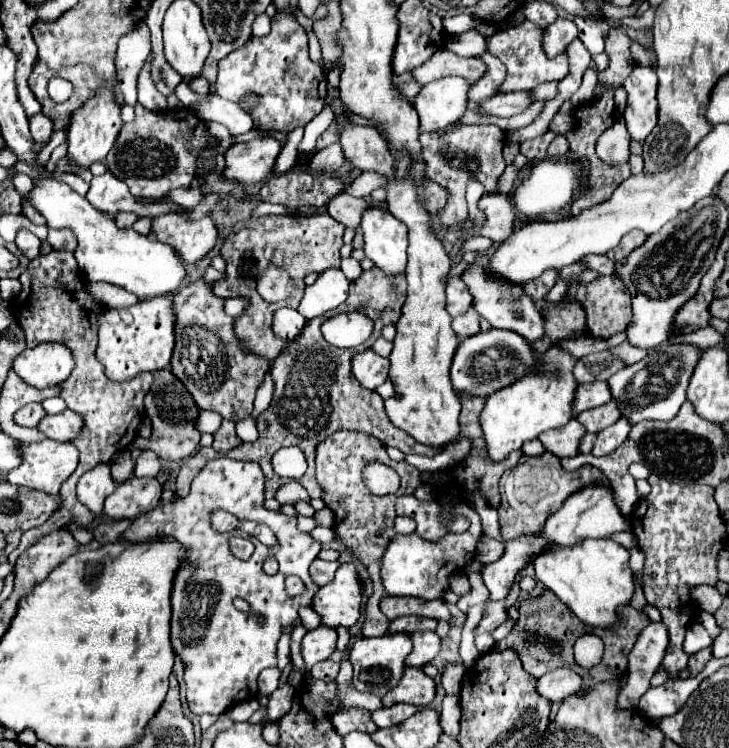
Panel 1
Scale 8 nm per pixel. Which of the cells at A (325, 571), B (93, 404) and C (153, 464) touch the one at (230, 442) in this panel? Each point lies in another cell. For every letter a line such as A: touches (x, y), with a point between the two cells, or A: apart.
A: apart
B: apart
C: apart

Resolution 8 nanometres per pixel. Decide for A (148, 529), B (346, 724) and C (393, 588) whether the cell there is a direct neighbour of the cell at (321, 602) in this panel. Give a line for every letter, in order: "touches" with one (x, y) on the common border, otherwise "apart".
A: touches (316, 594)
B: apart
C: apart

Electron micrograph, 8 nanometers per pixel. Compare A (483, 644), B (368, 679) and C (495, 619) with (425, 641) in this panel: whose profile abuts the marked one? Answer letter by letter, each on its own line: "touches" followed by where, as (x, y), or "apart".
A: apart
B: touches (411, 651)
C: apart

